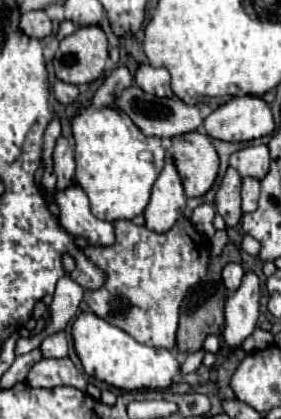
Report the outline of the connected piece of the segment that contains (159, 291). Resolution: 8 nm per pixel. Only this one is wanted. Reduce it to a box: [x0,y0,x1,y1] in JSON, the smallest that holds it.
[84,218,210,350]

